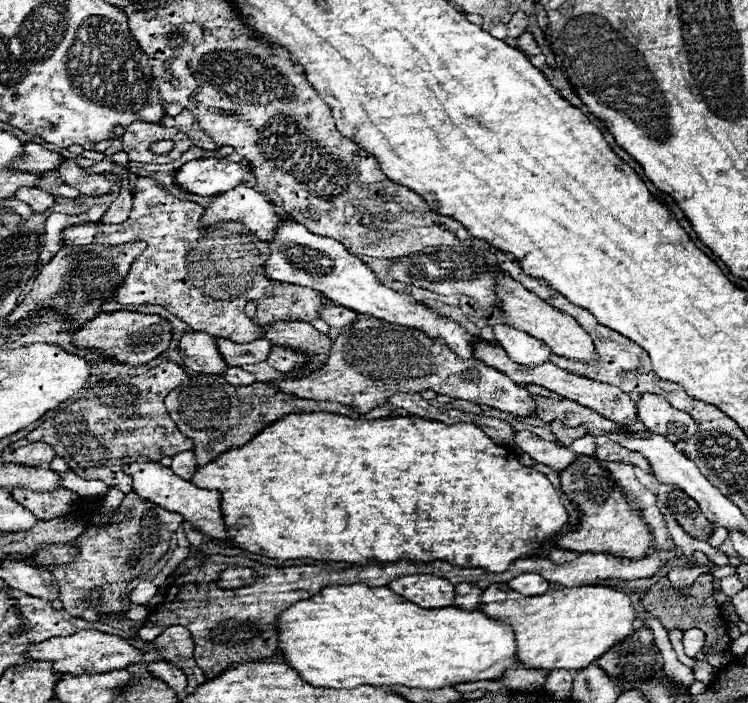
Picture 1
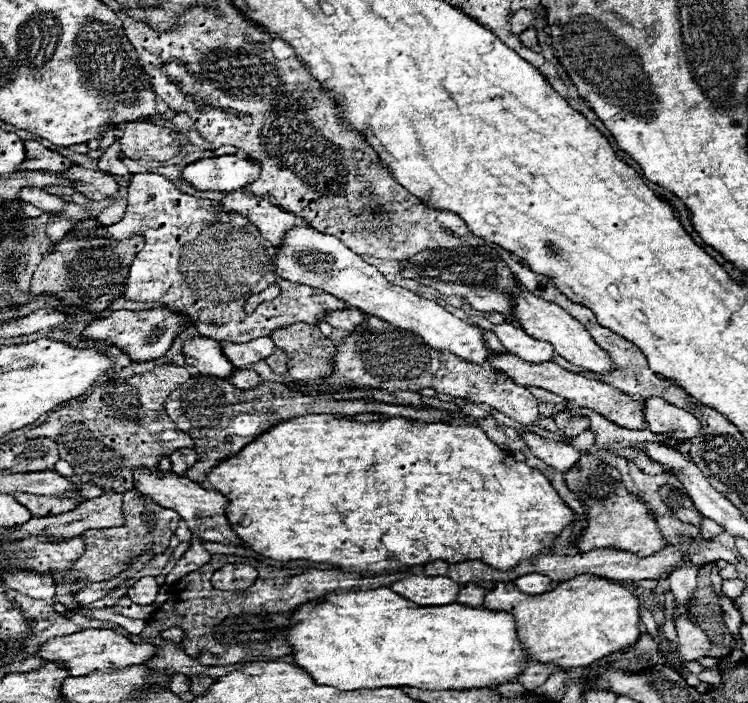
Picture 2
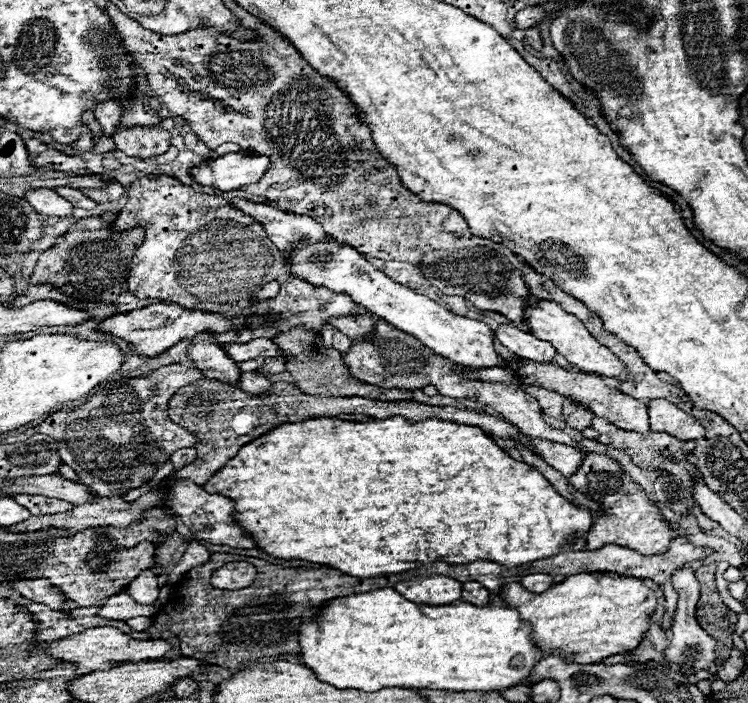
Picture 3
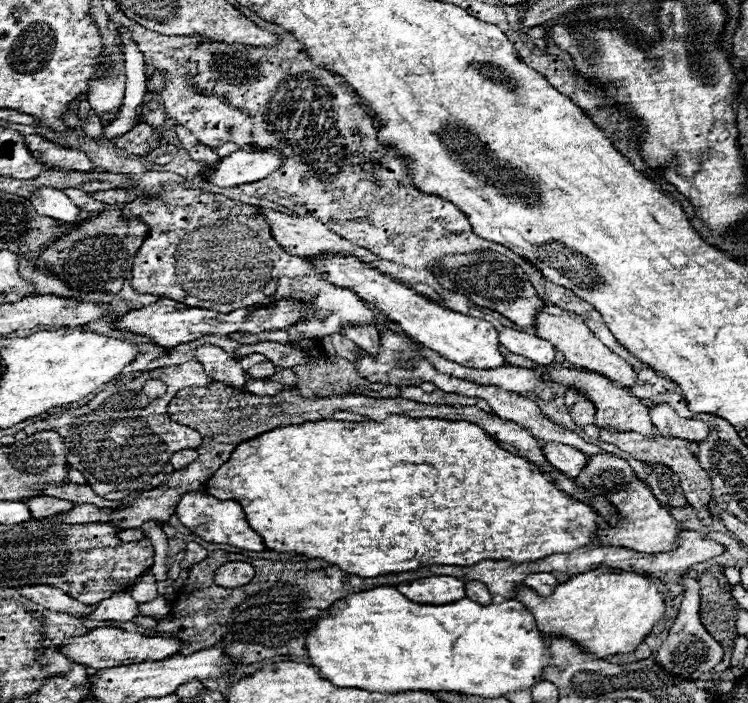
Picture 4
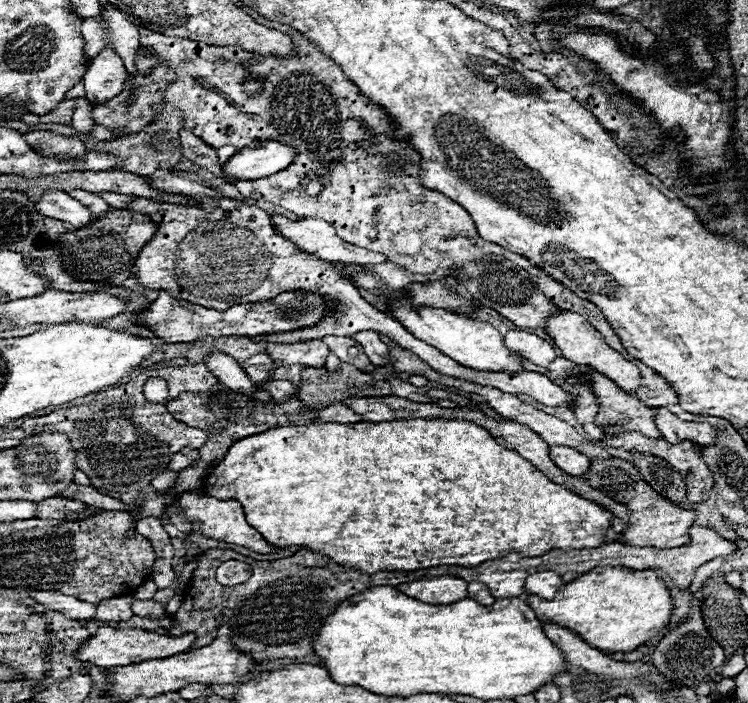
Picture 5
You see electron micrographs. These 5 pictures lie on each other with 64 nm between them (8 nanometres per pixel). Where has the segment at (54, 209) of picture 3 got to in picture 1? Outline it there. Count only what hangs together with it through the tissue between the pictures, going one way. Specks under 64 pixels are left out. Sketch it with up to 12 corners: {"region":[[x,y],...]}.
{"region":[[18,188],[14,198],[46,212],[56,204],[52,194],[40,188]]}

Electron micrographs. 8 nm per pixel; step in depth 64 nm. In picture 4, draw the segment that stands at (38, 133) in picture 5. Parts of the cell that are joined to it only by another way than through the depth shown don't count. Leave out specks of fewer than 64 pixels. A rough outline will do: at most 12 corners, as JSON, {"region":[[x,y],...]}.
{"region":[[40,134],[26,144],[44,164],[62,170],[94,168],[82,150],[60,146]]}

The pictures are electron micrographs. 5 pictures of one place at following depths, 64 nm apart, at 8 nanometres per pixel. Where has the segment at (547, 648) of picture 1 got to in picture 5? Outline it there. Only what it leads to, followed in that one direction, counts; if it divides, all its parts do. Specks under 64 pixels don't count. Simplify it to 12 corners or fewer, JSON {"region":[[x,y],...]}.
{"region":[[594,568],[542,622],[604,652],[636,650],[668,628],[672,594],[656,570]]}

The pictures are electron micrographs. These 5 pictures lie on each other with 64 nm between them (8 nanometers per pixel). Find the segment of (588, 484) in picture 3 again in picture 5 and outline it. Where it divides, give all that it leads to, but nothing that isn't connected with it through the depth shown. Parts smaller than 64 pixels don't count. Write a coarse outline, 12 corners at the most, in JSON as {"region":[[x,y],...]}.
{"region":[[592,460],[584,474],[634,514],[616,538],[674,548],[696,510],[646,484],[632,462]]}

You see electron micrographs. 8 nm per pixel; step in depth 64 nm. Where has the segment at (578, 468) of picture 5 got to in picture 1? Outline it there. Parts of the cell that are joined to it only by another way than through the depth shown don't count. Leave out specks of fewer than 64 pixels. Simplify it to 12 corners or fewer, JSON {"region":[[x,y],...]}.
{"region":[[526,430],[514,432],[518,448],[552,470],[578,458],[568,446],[542,440]]}

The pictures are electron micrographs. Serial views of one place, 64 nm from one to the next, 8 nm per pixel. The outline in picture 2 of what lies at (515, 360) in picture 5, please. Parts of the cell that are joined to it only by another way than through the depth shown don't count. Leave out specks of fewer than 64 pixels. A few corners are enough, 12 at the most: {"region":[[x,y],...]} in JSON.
{"region":[[288,232],[276,272],[484,364],[486,330],[390,284],[334,236]]}

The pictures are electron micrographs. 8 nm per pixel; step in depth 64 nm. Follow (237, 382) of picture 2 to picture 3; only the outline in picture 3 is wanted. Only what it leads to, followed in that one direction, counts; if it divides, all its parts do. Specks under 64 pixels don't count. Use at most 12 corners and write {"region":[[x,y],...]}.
{"region":[[242,372],[238,386],[258,394],[270,390],[272,382],[256,372]]}

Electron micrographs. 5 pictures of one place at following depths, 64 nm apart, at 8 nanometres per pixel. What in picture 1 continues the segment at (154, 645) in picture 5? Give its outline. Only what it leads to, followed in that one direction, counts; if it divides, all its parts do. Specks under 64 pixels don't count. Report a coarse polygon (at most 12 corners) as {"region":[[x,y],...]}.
{"region":[[80,630],[24,654],[82,676],[128,668],[144,652],[120,636]]}

